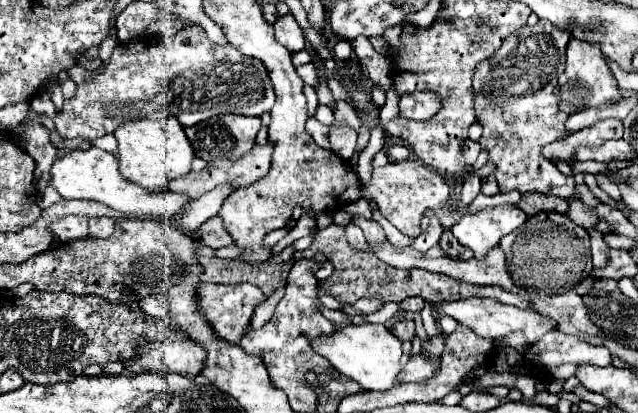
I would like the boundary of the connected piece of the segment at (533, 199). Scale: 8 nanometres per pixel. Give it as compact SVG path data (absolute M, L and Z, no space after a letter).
M527 192L521 196L521 202L517 204L527 216L535 216L539 210L557 210L557 212L567 212L569 202L565 198L555 198L555 196L545 196L541 192Z

